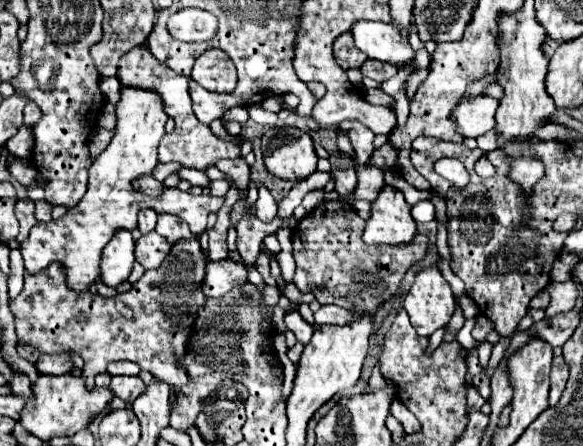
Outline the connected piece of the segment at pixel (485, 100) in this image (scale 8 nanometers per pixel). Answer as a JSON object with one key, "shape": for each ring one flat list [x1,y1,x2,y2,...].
{"shape":[[464,97,462,103,454,109,452,119,456,131,462,137,480,137,494,127,494,113,498,99,492,97]]}

